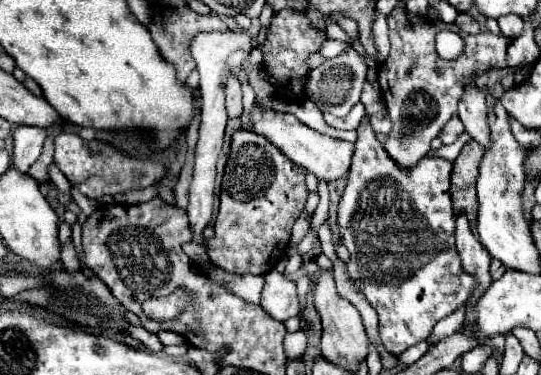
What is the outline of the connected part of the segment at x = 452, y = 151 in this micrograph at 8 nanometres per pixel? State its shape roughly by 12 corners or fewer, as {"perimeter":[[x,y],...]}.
{"perimeter":[[464,131],[458,141],[438,151],[430,151],[428,155],[440,155],[454,161],[460,149],[470,143],[472,137]]}

